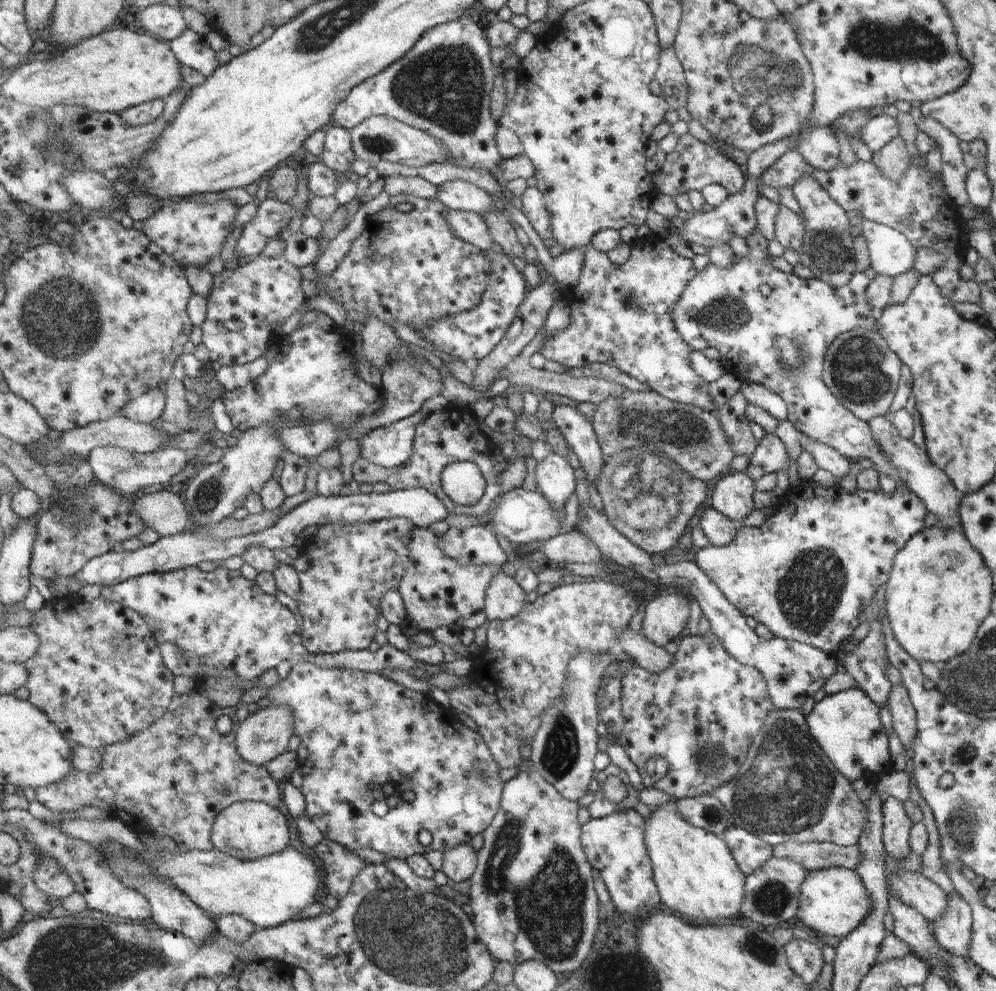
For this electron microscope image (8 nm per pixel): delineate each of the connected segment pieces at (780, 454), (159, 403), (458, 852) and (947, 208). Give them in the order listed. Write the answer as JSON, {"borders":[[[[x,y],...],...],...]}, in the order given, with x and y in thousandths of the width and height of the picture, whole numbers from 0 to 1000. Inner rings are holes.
{"borders":[[[[768,438],[758,456],[752,461],[752,468],[746,478],[753,484],[760,485],[766,479],[778,477],[780,474],[791,472],[791,460],[786,448],[777,438]]],[[[160,392],[146,396],[140,402],[134,402],[119,419],[135,426],[153,427],[166,416],[166,400]]],[[[461,852],[446,861],[444,880],[456,890],[472,888],[480,872],[480,860],[471,852]]],[[[791,152],[782,157],[767,174],[764,174],[760,182],[763,189],[768,188],[780,192],[788,189],[794,190],[804,178],[814,178],[817,184],[820,184],[820,187],[826,190],[848,215],[856,214],[855,211],[862,211],[867,222],[887,226],[902,233],[913,244],[915,250],[935,250],[937,254],[943,254],[949,266],[943,272],[939,272],[934,281],[945,295],[947,304],[972,305],[984,309],[984,287],[969,284],[962,277],[962,271],[968,266],[969,255],[973,250],[971,244],[973,233],[967,230],[971,223],[969,213],[951,198],[943,176],[932,172],[927,156],[912,156],[911,159],[913,165],[911,165],[907,180],[903,184],[895,184],[881,174],[874,161],[870,163],[860,161],[854,168],[849,168],[840,161],[838,168],[828,174],[828,172],[818,172],[816,168],[806,163],[802,155]],[[909,220],[913,220],[915,224],[909,226]]]]}

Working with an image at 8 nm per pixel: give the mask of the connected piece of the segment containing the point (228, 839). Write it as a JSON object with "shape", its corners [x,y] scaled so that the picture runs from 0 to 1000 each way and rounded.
{"shape":[[[263,808],[236,809],[228,813],[216,827],[212,848],[216,857],[226,860],[240,868],[260,868],[290,855],[292,838],[288,825],[280,815]]]}

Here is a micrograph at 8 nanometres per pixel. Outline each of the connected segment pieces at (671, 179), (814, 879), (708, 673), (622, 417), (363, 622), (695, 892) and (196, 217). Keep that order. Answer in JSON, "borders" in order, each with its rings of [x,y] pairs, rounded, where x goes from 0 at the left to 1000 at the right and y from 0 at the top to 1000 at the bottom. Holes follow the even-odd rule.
{"borders":[[[[694,135],[684,136],[677,151],[669,155],[665,169],[656,175],[656,186],[660,195],[670,196],[674,200],[692,194],[692,192],[706,192],[706,188],[720,186],[726,188],[731,196],[740,196],[748,186],[748,175],[745,169],[740,168],[726,154],[707,145]]],[[[844,875],[812,879],[810,886],[802,892],[800,908],[800,928],[822,943],[838,945],[843,949],[858,938],[874,918],[872,902],[860,882]]],[[[713,637],[706,642],[687,639],[681,647],[682,654],[676,662],[676,670],[668,678],[657,680],[635,672],[626,683],[624,716],[628,734],[626,741],[619,744],[634,769],[640,773],[646,791],[678,807],[712,802],[720,793],[736,787],[738,779],[749,767],[754,747],[761,742],[770,720],[778,716],[772,708],[768,688],[762,678],[734,664]],[[656,763],[666,763],[672,769],[674,779],[668,787],[658,789],[650,781],[648,771]]],[[[630,394],[623,402],[613,402],[598,410],[595,419],[595,430],[603,445],[603,454],[608,461],[617,460],[628,454],[636,454],[642,457],[656,457],[668,464],[679,467],[688,477],[697,482],[702,482],[706,487],[712,484],[720,484],[728,480],[734,472],[734,464],[738,456],[734,456],[733,445],[726,438],[725,429],[718,417],[708,416],[706,412],[671,404],[665,398],[658,395],[635,396]]],[[[397,522],[388,526],[364,528],[362,532],[344,533],[342,529],[328,529],[320,533],[312,549],[304,553],[304,559],[294,565],[302,589],[299,605],[299,616],[305,625],[302,642],[309,658],[324,661],[362,657],[372,652],[377,640],[381,638],[376,632],[381,626],[381,620],[383,621],[381,605],[391,595],[400,596],[401,589],[413,568],[411,551],[417,531],[409,523]]],[[[678,808],[654,815],[649,834],[658,891],[672,919],[698,932],[716,933],[719,928],[742,924],[748,882],[741,877],[724,845],[692,831],[682,821]]],[[[225,198],[216,205],[205,204],[205,201],[194,202],[192,199],[176,202],[163,207],[152,220],[142,222],[142,233],[150,242],[162,248],[170,258],[174,258],[184,270],[205,270],[207,264],[222,258],[226,242],[230,240],[233,232],[236,232],[234,224],[238,220],[240,210]]]]}

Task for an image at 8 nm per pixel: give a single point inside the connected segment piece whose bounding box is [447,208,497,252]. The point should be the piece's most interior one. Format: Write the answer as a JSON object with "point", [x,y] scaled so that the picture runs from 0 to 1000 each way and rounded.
{"point":[471,228]}

